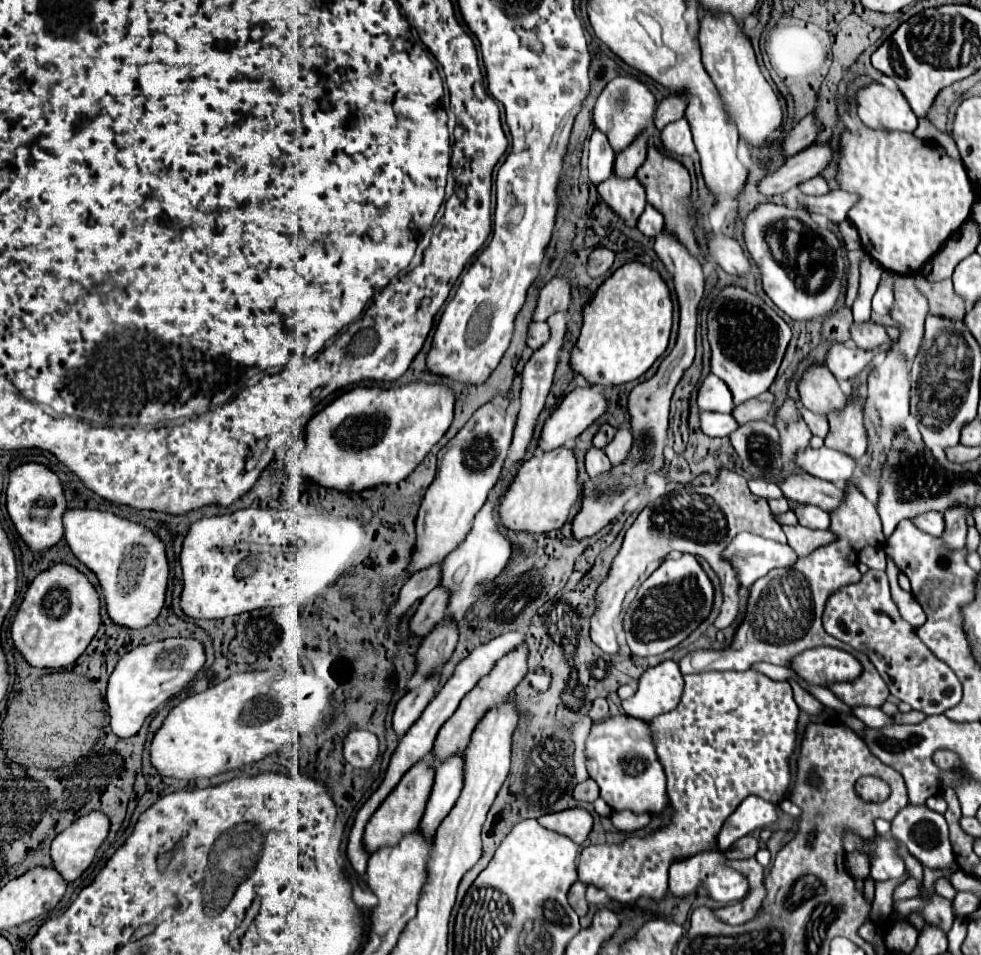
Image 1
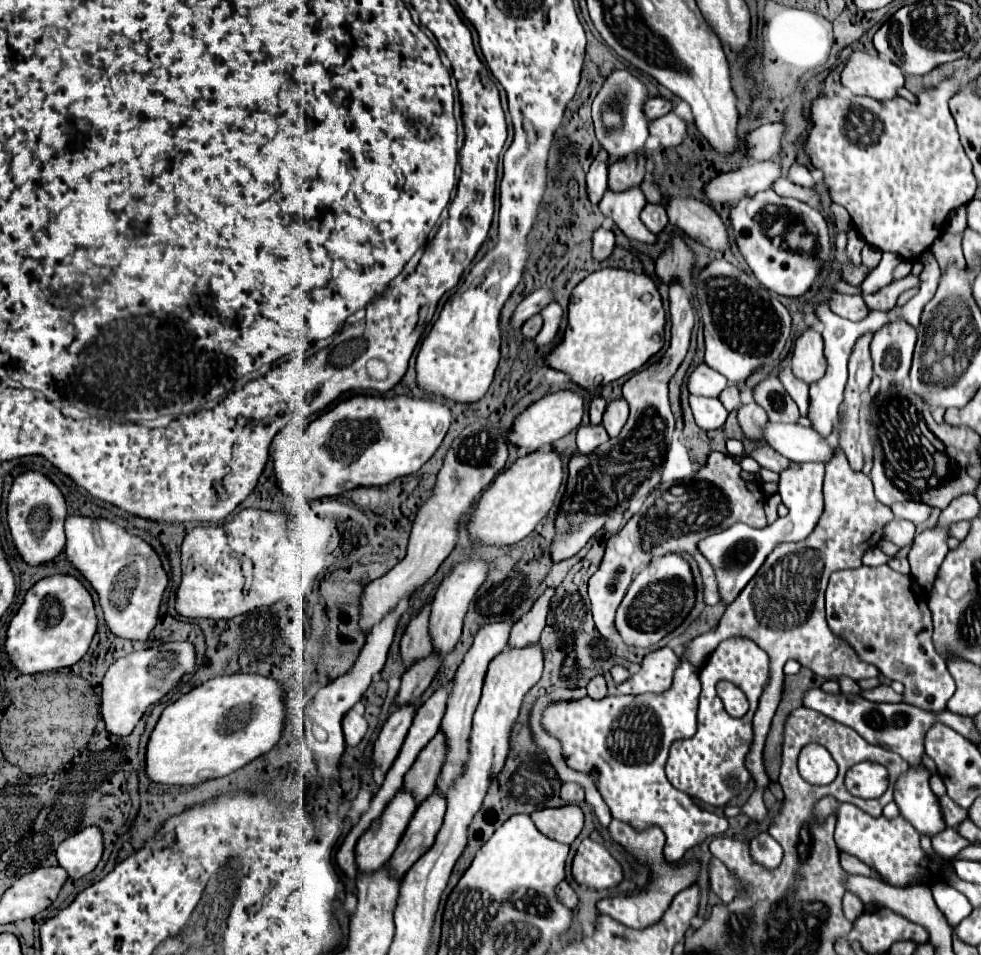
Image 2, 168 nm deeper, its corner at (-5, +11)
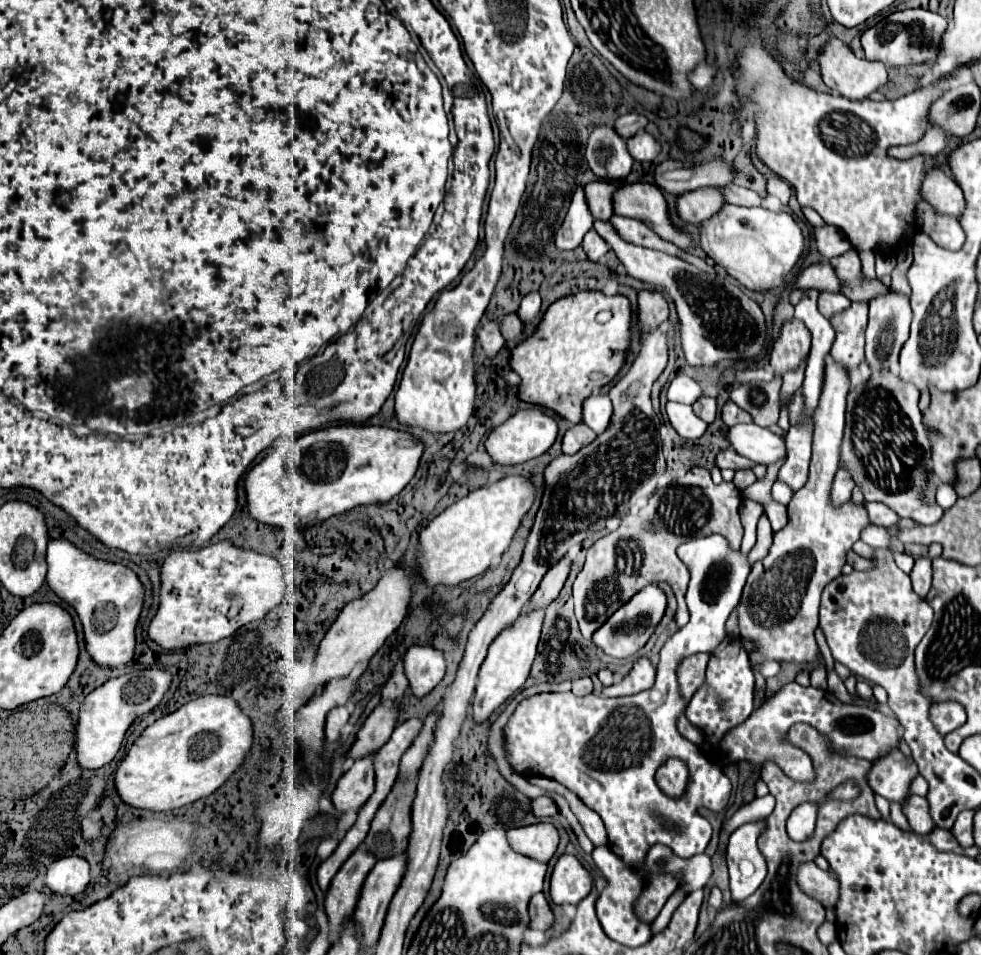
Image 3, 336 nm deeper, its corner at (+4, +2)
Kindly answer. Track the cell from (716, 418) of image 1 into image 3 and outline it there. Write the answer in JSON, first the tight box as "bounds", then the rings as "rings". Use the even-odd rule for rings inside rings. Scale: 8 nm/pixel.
{"bounds":[667,403,709,439],"rings":[[[667,403],[667,415],[675,431],[685,439],[699,439],[709,427],[703,419],[695,415],[693,407],[683,403]]]}

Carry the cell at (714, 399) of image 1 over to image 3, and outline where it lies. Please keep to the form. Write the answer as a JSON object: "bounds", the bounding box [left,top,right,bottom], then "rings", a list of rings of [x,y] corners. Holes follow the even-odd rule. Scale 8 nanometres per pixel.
{"bounds":[667,373,703,405],"rings":[[[679,373],[679,375],[671,381],[671,385],[669,385],[667,399],[669,399],[669,401],[677,401],[677,403],[693,405],[701,395],[703,395],[701,385],[699,385],[693,377]]]}

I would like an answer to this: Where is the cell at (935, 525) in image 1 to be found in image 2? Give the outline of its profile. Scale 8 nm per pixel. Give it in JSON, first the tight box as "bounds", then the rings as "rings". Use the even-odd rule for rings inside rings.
{"bounds":[890,502,930,524],"rings":[[[902,502],[902,504],[892,504],[890,506],[894,518],[902,518],[902,520],[910,520],[914,524],[920,524],[920,522],[926,522],[928,516],[930,516],[930,510],[926,504],[920,504],[920,502]]]}

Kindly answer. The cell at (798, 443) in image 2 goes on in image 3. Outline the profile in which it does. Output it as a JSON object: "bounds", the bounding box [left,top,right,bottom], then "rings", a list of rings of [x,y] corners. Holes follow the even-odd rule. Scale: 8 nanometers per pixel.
{"bounds":[727,423,787,465],"rings":[[[755,423],[731,427],[727,433],[727,439],[739,455],[745,455],[755,463],[773,465],[777,461],[787,459],[785,439]]]}

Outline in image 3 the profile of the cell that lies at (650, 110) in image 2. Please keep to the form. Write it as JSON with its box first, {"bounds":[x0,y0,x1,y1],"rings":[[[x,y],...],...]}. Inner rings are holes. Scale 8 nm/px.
{"bounds":[615,113,647,139],"rings":[[[639,113],[621,115],[621,117],[615,121],[617,133],[621,133],[625,139],[629,139],[629,137],[633,137],[635,133],[639,133],[641,129],[645,129],[645,125],[647,125],[647,117],[645,117],[645,115],[639,115]]]}

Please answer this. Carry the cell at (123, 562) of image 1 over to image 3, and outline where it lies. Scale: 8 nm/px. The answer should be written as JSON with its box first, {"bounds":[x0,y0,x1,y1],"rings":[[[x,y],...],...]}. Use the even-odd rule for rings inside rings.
{"bounds":[47,539,145,667],"rings":[[[67,539],[49,541],[47,565],[47,583],[59,597],[75,607],[83,623],[87,651],[93,661],[105,667],[129,663],[135,653],[135,631],[145,605],[145,587],[139,581],[137,573],[123,563],[97,559]]]}

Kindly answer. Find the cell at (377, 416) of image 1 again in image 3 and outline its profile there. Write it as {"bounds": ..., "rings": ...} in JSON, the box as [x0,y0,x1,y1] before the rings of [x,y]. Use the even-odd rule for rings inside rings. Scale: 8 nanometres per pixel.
{"bounds":[245,425,425,529],"rings":[[[329,425],[267,453],[245,477],[253,519],[285,529],[305,529],[357,505],[385,503],[415,475],[425,445],[409,431],[383,425]]]}

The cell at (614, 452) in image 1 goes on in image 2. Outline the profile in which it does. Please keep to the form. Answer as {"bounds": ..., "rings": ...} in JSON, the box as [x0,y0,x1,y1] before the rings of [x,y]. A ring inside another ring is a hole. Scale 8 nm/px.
{"bounds":[602,398,628,438],"rings":[[[616,398],[606,406],[602,416],[602,426],[606,428],[610,438],[616,438],[628,420],[628,404],[624,398]]]}

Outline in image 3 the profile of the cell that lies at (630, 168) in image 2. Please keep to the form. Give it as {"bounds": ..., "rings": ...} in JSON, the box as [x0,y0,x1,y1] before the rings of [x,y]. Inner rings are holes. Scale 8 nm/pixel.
{"bounds":[585,181,619,219],"rings":[[[593,181],[585,185],[585,195],[589,197],[589,209],[595,219],[609,219],[613,215],[613,193],[619,189],[617,183]]]}

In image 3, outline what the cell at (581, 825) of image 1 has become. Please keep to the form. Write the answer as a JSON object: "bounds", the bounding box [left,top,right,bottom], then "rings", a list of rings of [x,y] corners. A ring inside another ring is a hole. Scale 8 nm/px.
{"bounds":[507,823,559,863],"rings":[[[535,823],[527,827],[509,829],[507,837],[513,849],[545,863],[555,855],[559,845],[559,831],[551,823]]]}

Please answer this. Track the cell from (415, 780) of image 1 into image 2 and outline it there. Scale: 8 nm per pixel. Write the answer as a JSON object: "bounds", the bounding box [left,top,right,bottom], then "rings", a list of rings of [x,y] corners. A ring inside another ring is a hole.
{"bounds":[356,790,416,872],"rings":[[[400,790],[386,806],[380,820],[376,820],[356,844],[356,864],[360,872],[374,872],[374,868],[386,864],[414,812],[416,802],[412,794]]]}

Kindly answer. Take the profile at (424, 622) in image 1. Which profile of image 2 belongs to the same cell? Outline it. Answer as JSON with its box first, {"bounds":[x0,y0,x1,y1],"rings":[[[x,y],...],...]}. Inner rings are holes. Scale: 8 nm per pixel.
{"bounds":[400,606,432,668],"rings":[[[424,606],[424,610],[410,622],[410,626],[406,628],[406,634],[402,636],[400,648],[402,648],[404,668],[410,668],[414,662],[432,654],[430,634],[428,634],[428,616],[430,616],[430,606]]]}

